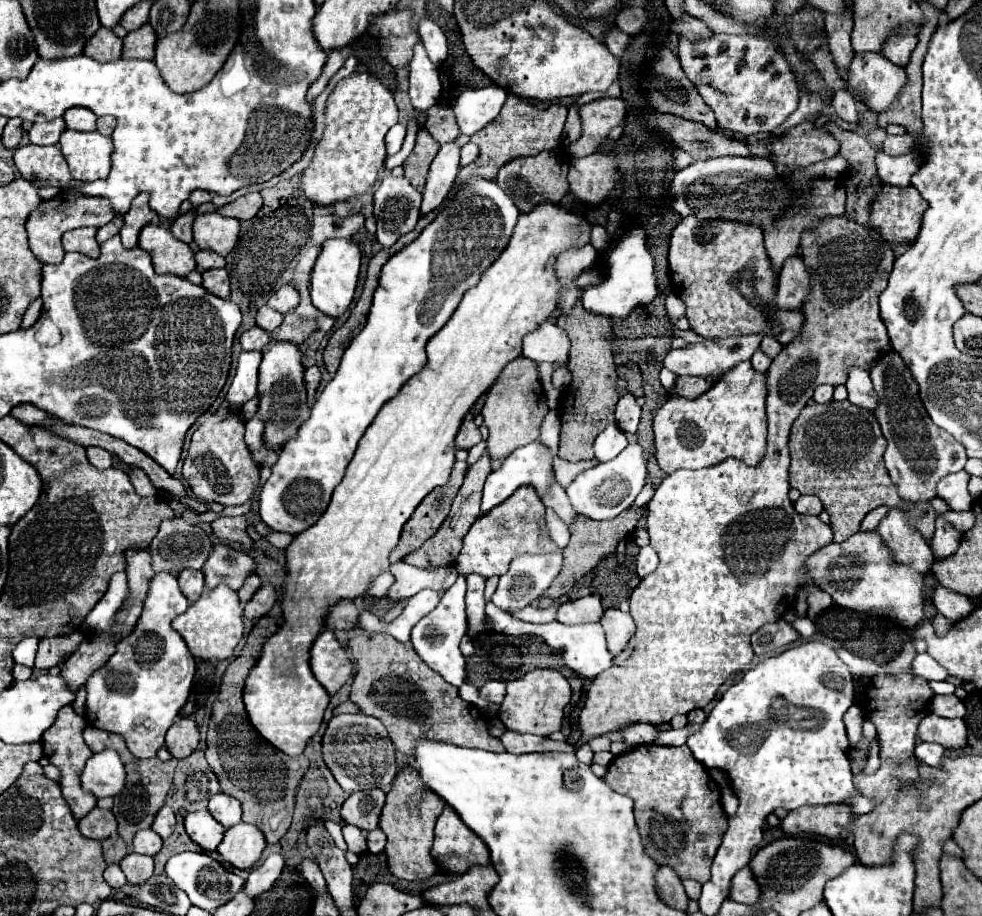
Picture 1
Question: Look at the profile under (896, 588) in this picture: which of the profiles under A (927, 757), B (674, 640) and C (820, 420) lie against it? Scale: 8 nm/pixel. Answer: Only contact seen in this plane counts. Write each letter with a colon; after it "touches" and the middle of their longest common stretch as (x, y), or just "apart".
A: apart
B: touches (813, 584)
C: touches (847, 538)

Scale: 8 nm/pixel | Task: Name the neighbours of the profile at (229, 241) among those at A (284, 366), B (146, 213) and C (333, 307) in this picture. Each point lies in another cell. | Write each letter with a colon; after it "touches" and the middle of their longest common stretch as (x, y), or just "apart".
A: apart
B: apart
C: apart

